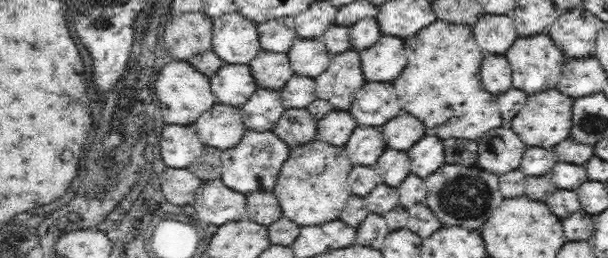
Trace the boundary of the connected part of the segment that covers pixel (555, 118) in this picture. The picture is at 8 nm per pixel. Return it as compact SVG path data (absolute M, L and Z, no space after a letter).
M556 87L531 95L527 99L527 105L515 115L513 119L513 131L519 135L519 139L525 145L535 145L535 147L553 147L559 141L569 137L571 131L571 109L573 109L573 98L563 95Z

